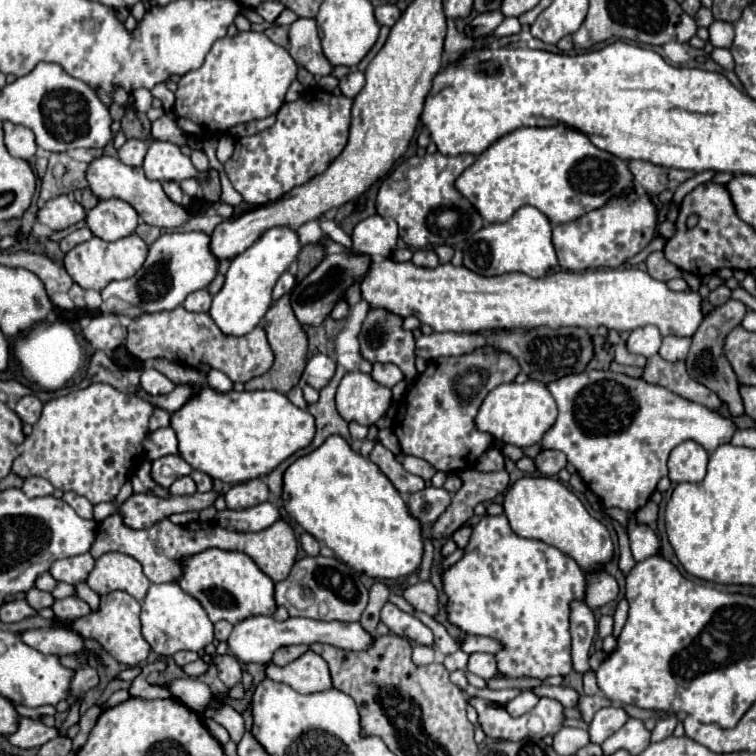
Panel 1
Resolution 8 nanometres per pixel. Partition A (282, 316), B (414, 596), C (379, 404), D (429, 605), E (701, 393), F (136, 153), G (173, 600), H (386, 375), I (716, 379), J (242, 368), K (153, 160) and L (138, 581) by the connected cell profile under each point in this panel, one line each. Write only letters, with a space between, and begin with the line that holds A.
A
B D
C
E
F
G
H
I
J
K
L

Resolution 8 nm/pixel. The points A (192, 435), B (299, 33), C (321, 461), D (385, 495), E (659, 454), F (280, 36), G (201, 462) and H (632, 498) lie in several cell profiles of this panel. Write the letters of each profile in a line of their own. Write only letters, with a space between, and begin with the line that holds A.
A G
B
C D
E H
F

